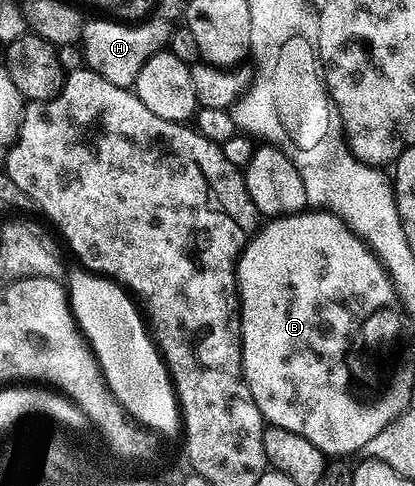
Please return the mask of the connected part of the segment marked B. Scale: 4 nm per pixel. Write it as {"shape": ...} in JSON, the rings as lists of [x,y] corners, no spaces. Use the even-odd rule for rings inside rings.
{"shape":[[[303,210],[293,216],[267,219],[247,239],[246,247],[239,255],[236,271],[238,302],[242,314],[242,378],[246,381],[263,421],[267,425],[292,430],[308,438],[312,446],[330,458],[342,458],[346,456],[345,452],[357,453],[362,450],[366,436],[376,437],[374,428],[378,428],[378,420],[374,420],[374,416],[370,416],[370,412],[362,406],[358,412],[358,440],[326,440],[326,436],[334,436],[334,432],[338,432],[338,424],[334,424],[338,416],[330,412],[331,401],[330,396],[326,396],[326,384],[342,388],[344,372],[338,368],[340,350],[345,344],[347,333],[354,328],[355,321],[371,309],[380,306],[389,309],[390,299],[395,299],[394,281],[386,272],[385,265],[374,255],[370,245],[357,236],[339,216],[327,210]],[[286,376],[314,376],[314,380],[318,380],[318,408],[300,408],[294,400],[288,402],[284,396]]]}

